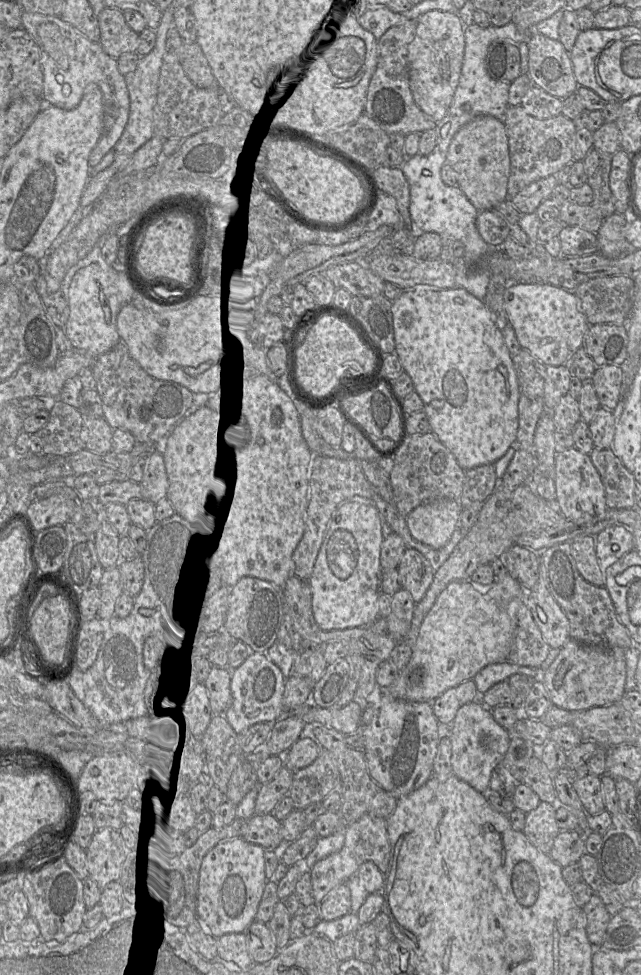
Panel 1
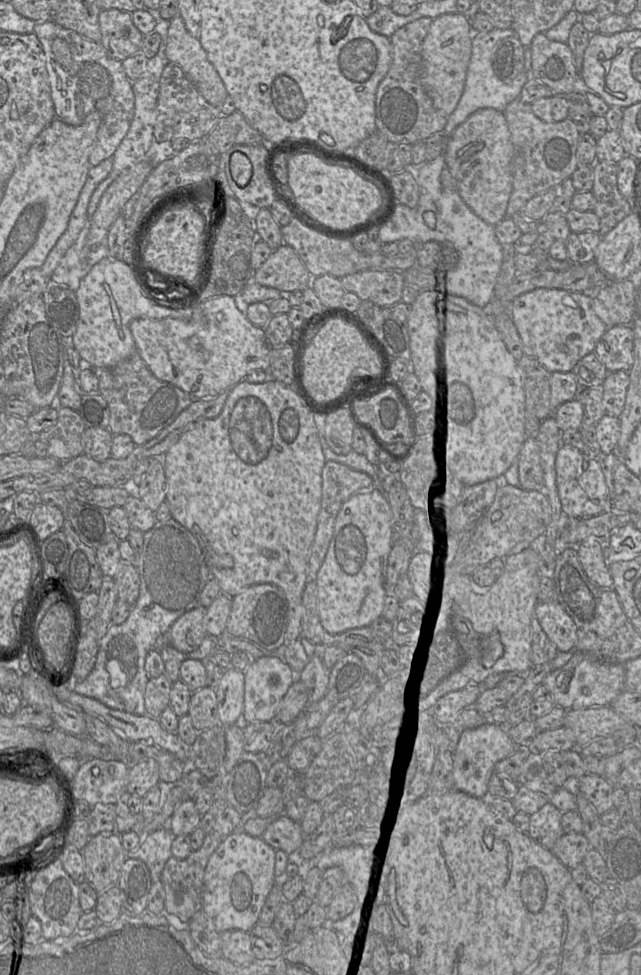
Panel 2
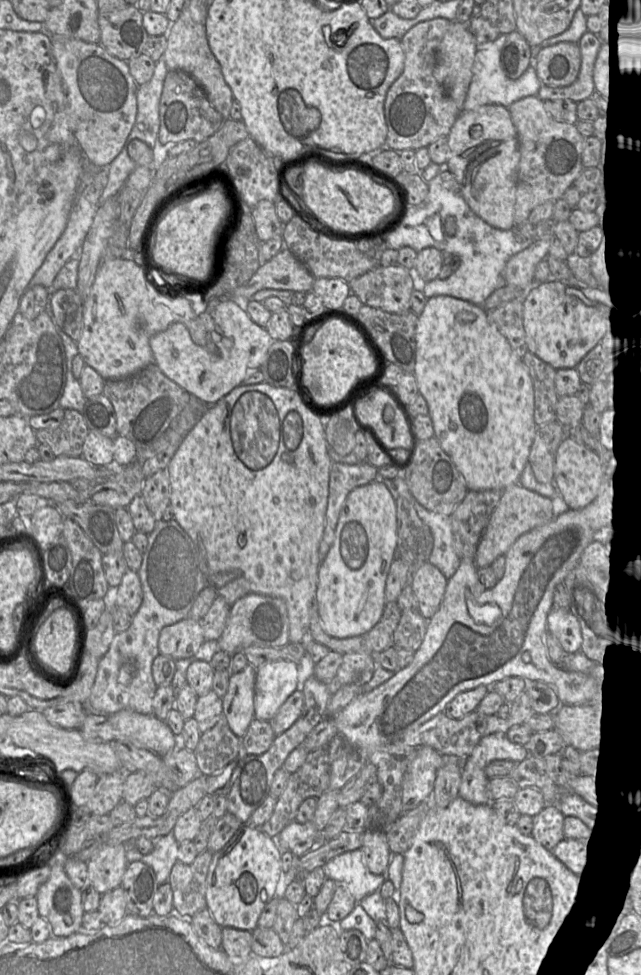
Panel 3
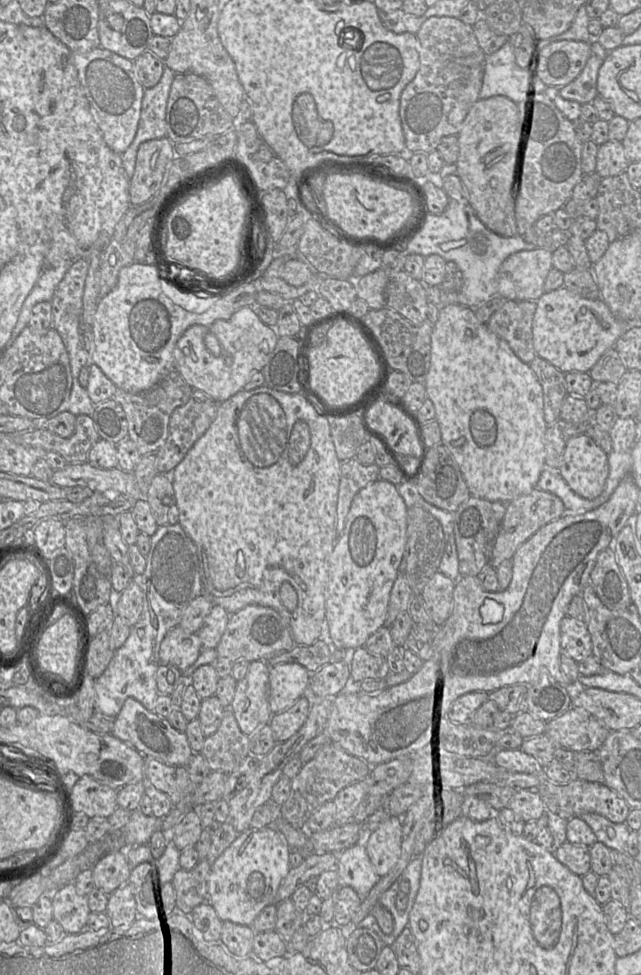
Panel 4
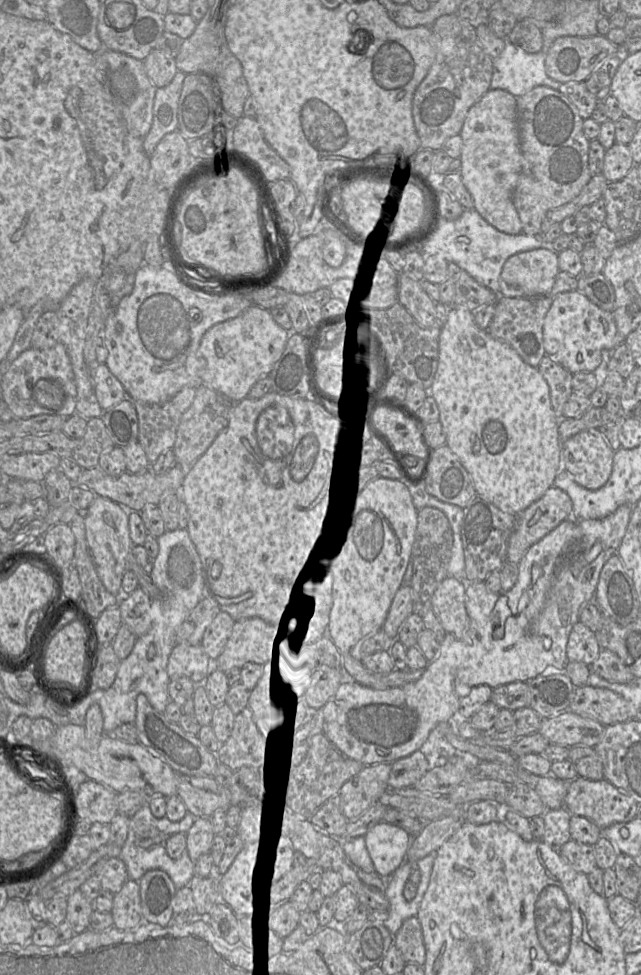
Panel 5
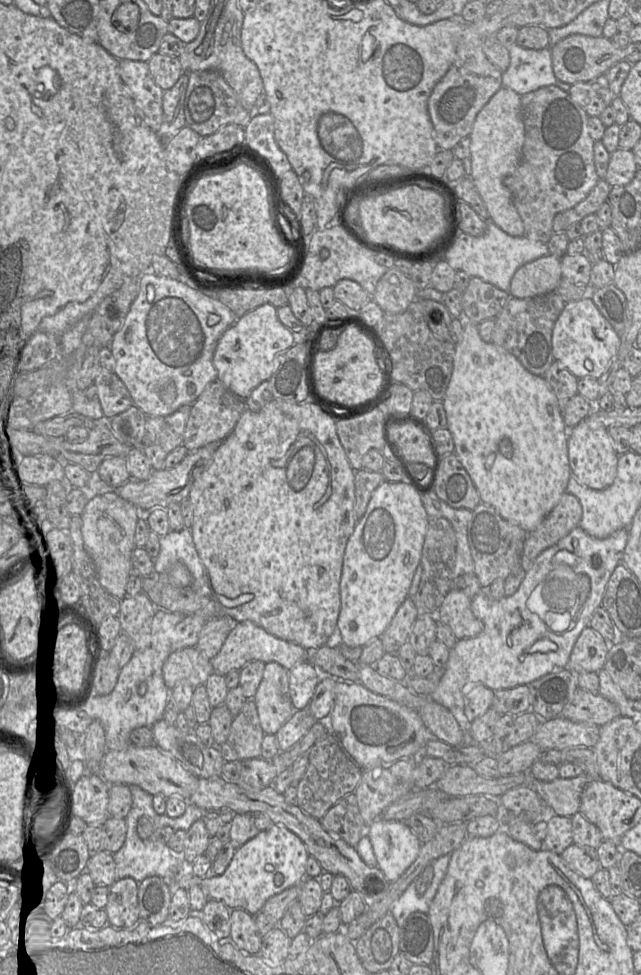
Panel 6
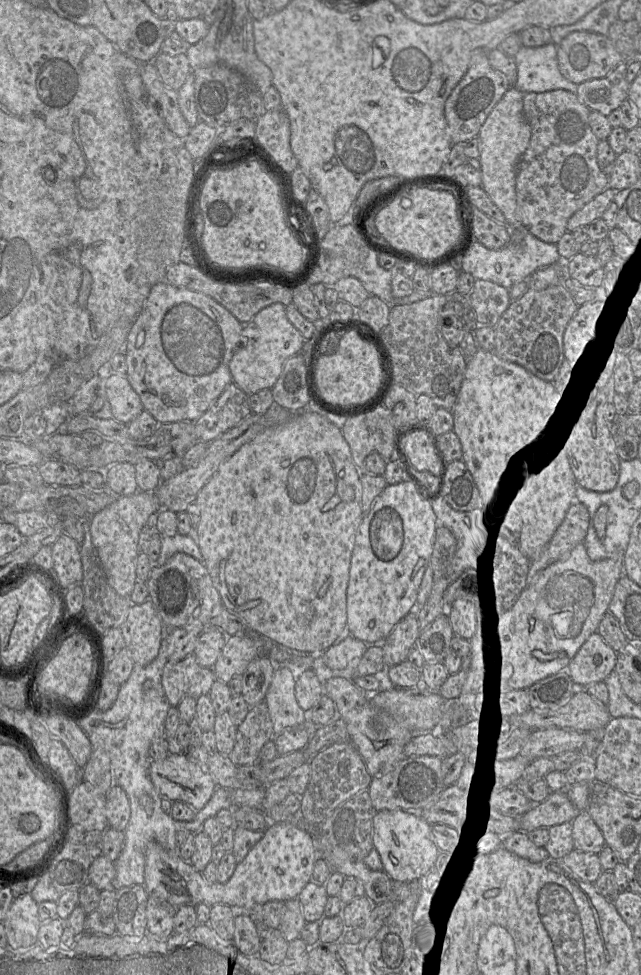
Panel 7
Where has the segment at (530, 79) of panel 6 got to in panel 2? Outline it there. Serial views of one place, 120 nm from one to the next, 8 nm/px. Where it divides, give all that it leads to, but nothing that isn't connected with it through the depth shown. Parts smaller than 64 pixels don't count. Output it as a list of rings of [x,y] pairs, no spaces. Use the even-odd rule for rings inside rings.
[[[510,27],[507,29],[494,28],[489,32],[474,32],[472,35],[472,50],[467,68],[464,90],[455,110],[448,116],[443,133],[447,138],[450,137],[455,128],[463,123],[471,114],[479,109],[494,108],[504,112],[507,105],[518,99],[521,90],[528,79],[529,73],[522,72],[515,78],[500,78],[493,70],[495,45],[502,39],[516,36],[515,30]]]

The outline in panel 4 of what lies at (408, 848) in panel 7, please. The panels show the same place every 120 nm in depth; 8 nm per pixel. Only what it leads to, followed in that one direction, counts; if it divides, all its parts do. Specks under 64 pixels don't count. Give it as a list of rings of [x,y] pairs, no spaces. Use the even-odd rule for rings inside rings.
[[[391,816],[365,838],[368,857],[376,873],[382,877],[397,864],[401,854],[402,818]]]

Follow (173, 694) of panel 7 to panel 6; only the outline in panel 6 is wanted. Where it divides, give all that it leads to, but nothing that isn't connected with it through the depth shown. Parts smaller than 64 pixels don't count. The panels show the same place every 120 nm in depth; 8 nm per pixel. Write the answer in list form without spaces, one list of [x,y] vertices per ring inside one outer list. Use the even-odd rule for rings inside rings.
[[[196,647],[172,651],[163,665],[164,681],[170,690],[179,682],[189,682],[194,687],[205,685],[213,672],[211,660]]]

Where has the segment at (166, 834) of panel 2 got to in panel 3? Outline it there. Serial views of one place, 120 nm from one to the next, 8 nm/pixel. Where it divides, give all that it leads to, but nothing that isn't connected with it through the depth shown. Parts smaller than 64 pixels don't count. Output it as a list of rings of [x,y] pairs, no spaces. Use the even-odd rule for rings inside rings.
[[[170,833],[154,840],[153,850],[146,855],[141,854],[134,846],[126,846],[127,862],[141,861],[150,866],[160,884],[168,882],[170,871],[178,861],[178,845]]]

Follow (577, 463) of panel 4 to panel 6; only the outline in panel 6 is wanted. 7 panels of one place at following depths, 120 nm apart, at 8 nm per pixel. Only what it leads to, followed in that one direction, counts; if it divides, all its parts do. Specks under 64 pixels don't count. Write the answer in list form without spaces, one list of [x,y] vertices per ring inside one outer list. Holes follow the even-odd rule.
[[[586,417],[568,431],[567,450],[571,473],[579,483],[594,490],[609,487],[617,474],[619,455],[613,447],[607,429],[601,422],[591,421]]]

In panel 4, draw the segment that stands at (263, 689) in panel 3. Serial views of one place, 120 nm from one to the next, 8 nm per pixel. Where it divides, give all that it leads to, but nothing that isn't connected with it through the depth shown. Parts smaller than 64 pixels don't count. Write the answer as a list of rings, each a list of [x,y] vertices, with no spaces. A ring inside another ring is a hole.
[[[278,663],[270,666],[269,706],[272,714],[291,707],[309,686],[311,673],[299,663]]]

